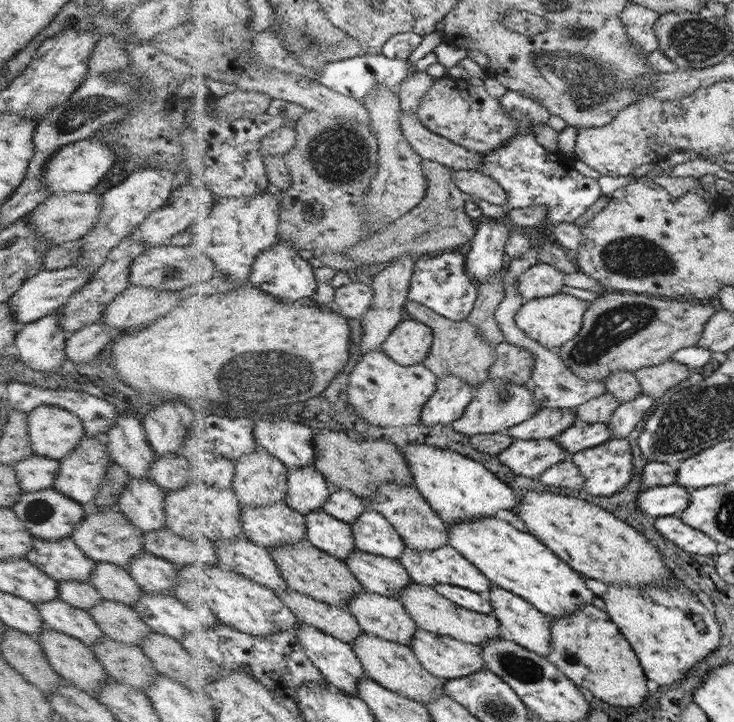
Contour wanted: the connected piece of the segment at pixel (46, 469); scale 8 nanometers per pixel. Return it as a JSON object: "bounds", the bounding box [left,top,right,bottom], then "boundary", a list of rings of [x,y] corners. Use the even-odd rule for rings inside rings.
{"bounds":[13,453,59,492],"boundary":[[[36,453],[18,460],[13,467],[23,492],[38,492],[43,488],[54,487],[59,468],[59,461]]]}

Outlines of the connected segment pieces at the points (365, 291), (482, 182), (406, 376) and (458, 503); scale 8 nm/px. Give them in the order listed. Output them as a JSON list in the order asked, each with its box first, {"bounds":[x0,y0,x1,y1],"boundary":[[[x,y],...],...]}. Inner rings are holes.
[{"bounds":[334,282,375,319],"boundary":[[[360,282],[345,284],[336,290],[334,308],[346,319],[363,319],[373,310],[375,288]]]},{"bounds":[452,170,508,206],"boundary":[[[452,170],[452,172],[454,184],[461,189],[465,197],[477,196],[490,204],[506,206],[508,198],[506,191],[490,176],[478,171]]]},{"bounds":[348,350,439,432],"boundary":[[[384,350],[372,351],[366,354],[349,375],[350,390],[348,390],[348,402],[352,400],[352,409],[356,416],[369,421],[374,427],[384,429],[386,432],[394,426],[412,425],[416,427],[423,420],[425,406],[439,389],[439,376],[424,363],[414,366],[406,366],[394,360]]]},{"bounds":[403,442,519,527],"boundary":[[[409,442],[403,446],[403,451],[413,468],[415,486],[421,489],[422,494],[448,527],[456,523],[495,517],[496,513],[503,510],[514,512],[514,508],[519,504],[519,498],[516,498],[512,486],[508,488],[490,470],[474,462],[474,456],[472,458],[466,455],[460,456],[448,449]]]}]

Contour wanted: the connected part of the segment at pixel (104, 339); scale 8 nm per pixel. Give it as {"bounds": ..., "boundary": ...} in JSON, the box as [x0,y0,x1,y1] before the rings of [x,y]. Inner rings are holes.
{"bounds":[65,318,113,362],"boundary":[[[101,318],[98,322],[93,322],[80,330],[68,333],[65,341],[65,353],[72,362],[90,362],[95,356],[102,354],[102,348],[108,350],[113,340],[112,332],[107,330],[107,326]]]}

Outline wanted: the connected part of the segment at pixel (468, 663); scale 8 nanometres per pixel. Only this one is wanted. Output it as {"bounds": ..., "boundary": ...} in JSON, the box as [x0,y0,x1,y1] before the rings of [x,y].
{"bounds":[411,628,486,680],"boundary":[[[419,628],[411,646],[418,660],[445,680],[470,676],[486,669],[482,647],[454,637]]]}

